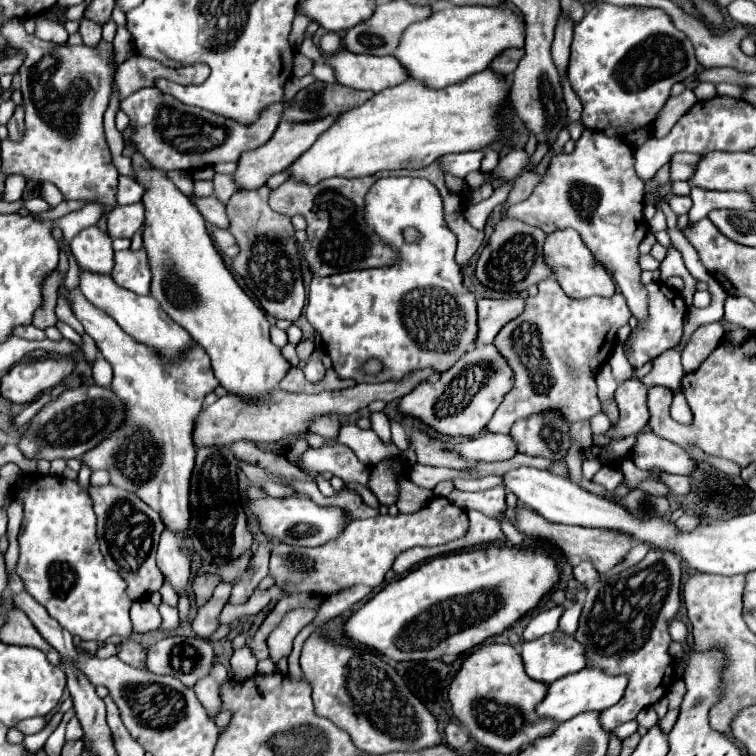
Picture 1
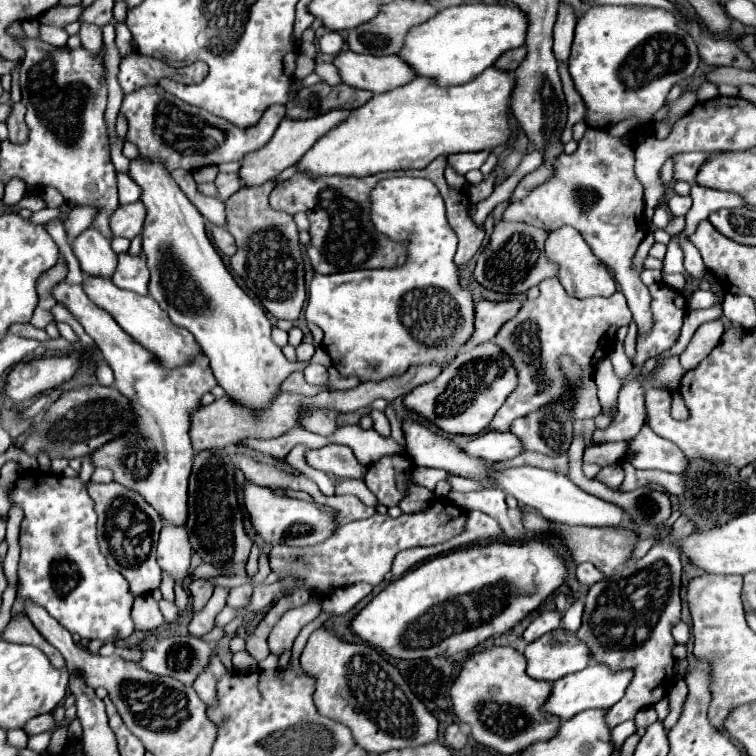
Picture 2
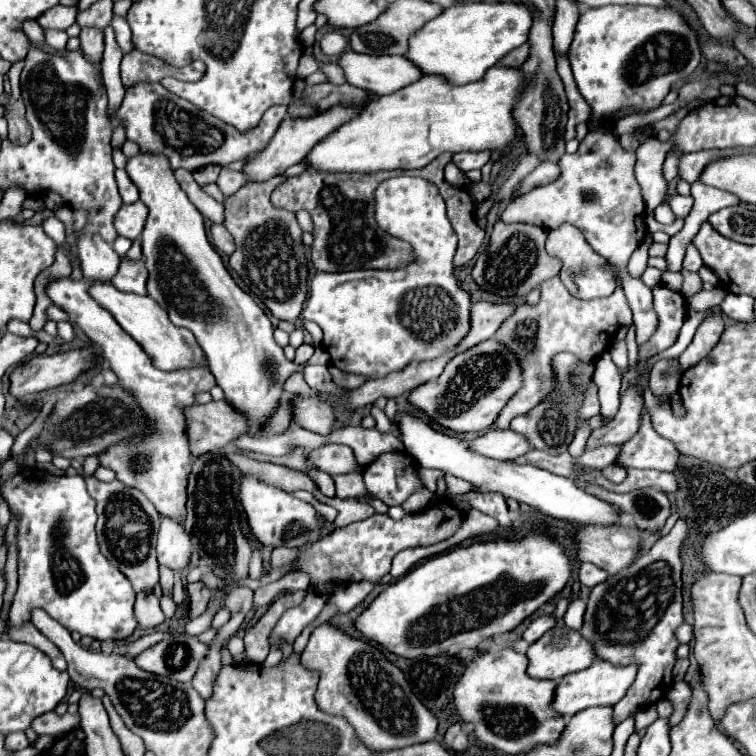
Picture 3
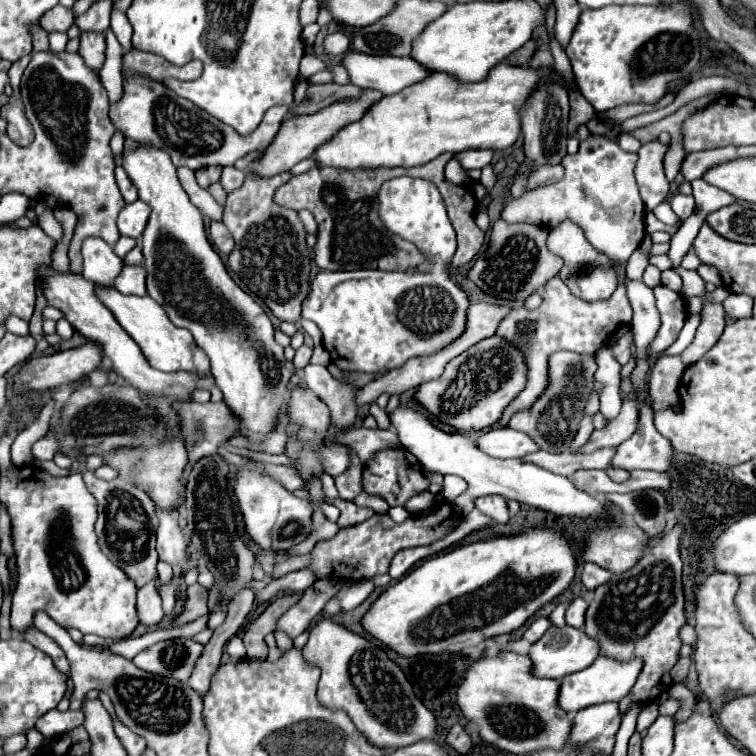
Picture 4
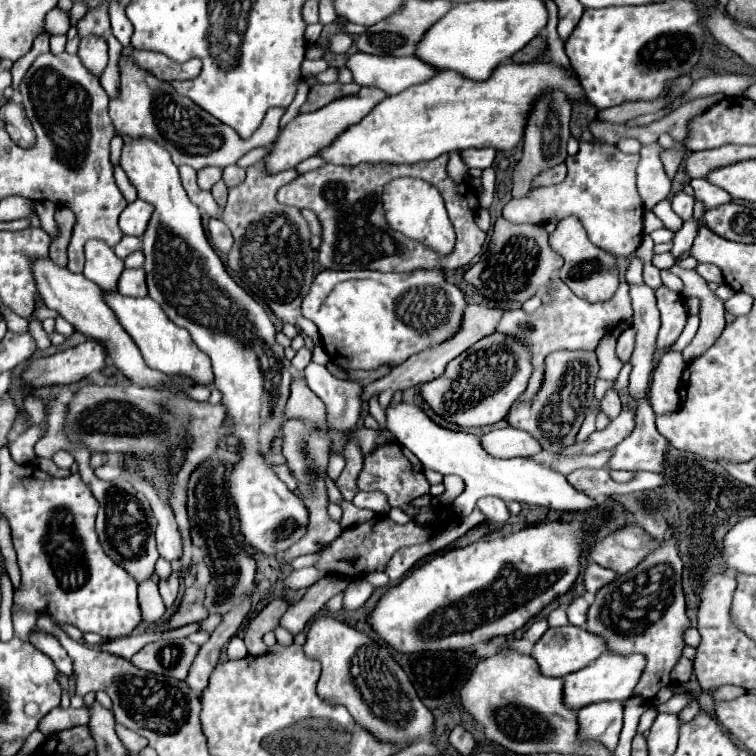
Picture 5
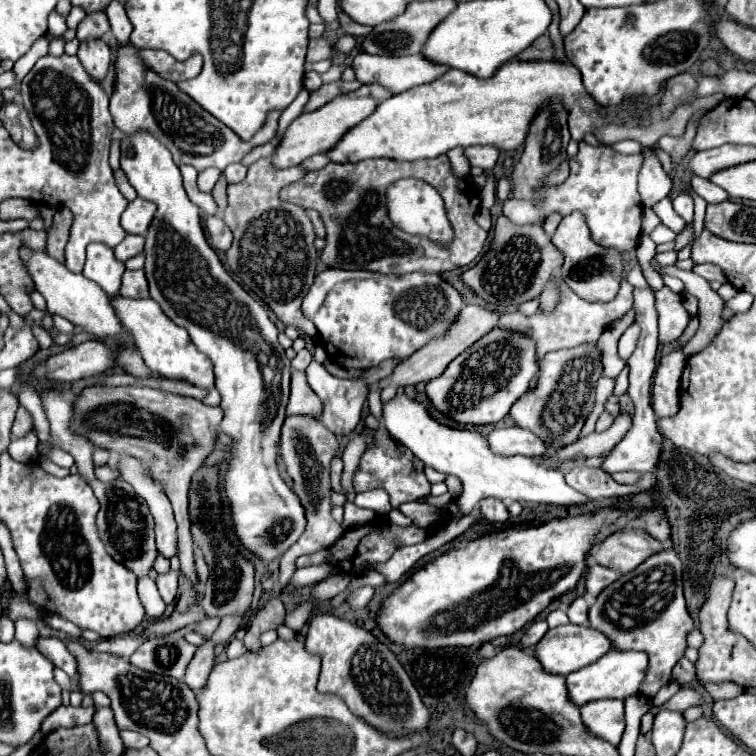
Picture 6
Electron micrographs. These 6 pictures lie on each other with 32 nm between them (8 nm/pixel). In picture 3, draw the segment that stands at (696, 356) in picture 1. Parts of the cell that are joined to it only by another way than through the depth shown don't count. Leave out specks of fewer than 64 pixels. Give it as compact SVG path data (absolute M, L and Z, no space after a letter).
M720 312L714 318L704 320L698 326L698 330L696 330L690 346L678 358L680 364L682 364L682 368L686 370L686 368L692 368L692 364L700 362L718 344L722 332L724 332L724 320L722 320Z

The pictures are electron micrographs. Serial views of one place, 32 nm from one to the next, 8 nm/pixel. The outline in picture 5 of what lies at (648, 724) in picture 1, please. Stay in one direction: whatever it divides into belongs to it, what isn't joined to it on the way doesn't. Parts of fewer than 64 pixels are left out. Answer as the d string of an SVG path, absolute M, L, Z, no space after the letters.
M650 706L642 716L640 716L640 724L638 724L638 732L640 734L644 734L644 732L648 732L648 728L652 726L652 722L654 722L654 718L658 716L658 710L656 710L656 706Z

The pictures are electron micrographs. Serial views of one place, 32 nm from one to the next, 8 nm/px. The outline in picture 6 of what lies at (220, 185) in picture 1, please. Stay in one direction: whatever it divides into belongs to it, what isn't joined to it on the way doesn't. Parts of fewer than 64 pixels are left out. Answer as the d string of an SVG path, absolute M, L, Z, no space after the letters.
M232 164L232 166L228 166L224 170L224 178L226 178L228 184L238 184L238 182L242 182L246 178L246 170L248 168L242 166L242 164Z

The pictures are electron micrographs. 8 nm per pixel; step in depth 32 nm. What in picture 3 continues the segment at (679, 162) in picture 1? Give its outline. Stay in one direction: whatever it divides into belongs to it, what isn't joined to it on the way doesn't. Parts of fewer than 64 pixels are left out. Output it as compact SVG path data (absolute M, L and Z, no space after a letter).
M708 150L708 152L692 152L692 154L682 154L678 158L678 178L686 182L696 182L700 172L704 170L704 164L710 164L716 158L722 156L732 156L736 150Z

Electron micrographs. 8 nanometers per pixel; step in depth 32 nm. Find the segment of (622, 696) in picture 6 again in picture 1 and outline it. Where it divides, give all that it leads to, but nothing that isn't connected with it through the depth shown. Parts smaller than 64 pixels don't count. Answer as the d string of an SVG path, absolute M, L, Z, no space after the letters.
M584 668L576 674L568 674L556 682L552 682L548 686L546 698L536 706L536 712L540 718L556 720L556 724L562 724L584 712L602 712L602 710L614 706L622 698L626 684L628 684L626 676L608 676L598 668Z

